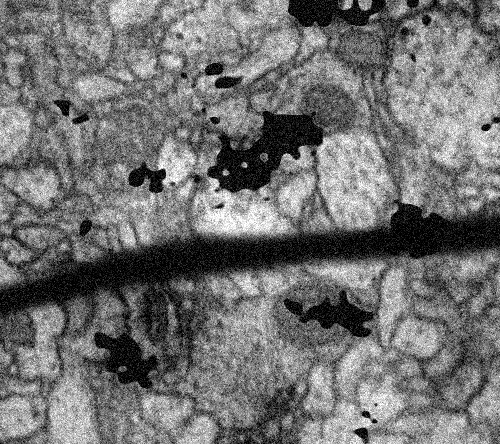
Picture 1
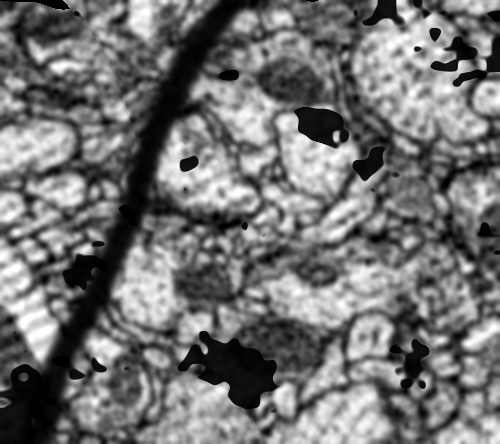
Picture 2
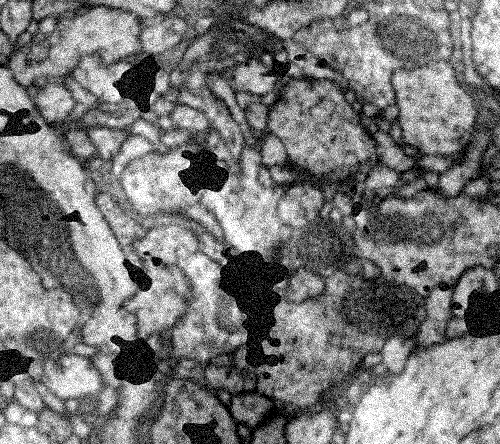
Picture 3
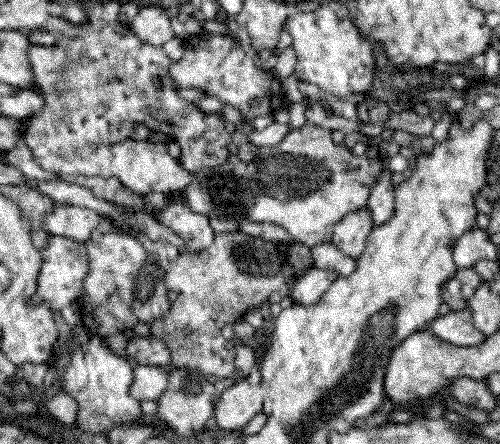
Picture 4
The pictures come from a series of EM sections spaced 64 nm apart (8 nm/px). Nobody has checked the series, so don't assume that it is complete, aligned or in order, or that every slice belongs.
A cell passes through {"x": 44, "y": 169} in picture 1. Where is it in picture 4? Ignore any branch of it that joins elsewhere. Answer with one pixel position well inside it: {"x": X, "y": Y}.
{"x": 3, "y": 56}

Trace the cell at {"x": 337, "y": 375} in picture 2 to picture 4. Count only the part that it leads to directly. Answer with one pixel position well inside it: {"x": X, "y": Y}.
{"x": 350, "y": 235}

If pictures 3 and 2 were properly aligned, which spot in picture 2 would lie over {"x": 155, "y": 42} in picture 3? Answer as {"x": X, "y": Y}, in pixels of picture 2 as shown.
{"x": 104, "y": 146}

